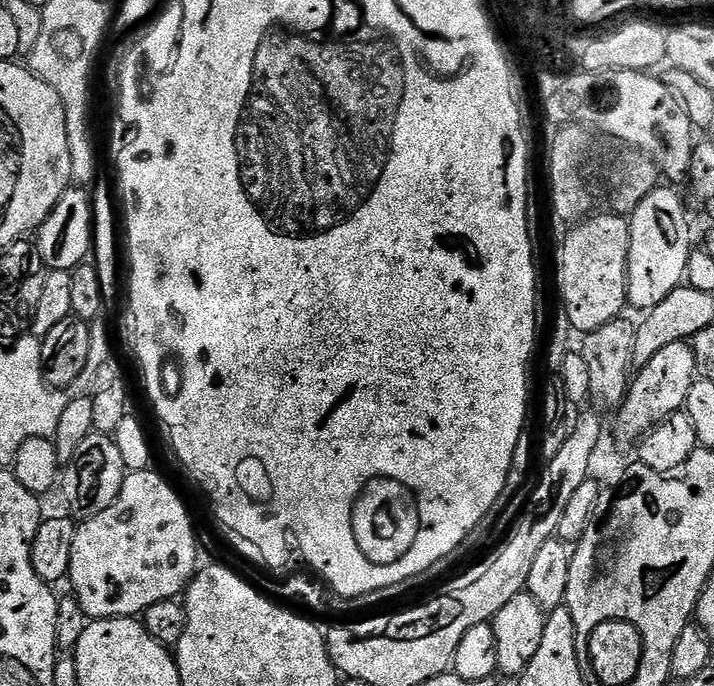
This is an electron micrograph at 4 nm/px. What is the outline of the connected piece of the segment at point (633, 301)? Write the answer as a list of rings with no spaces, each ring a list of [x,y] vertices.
[[[656,188],[649,196],[641,195],[639,206],[631,209],[628,229],[628,304],[647,310],[658,306],[658,302],[685,283],[688,259],[694,251],[688,212],[674,189]]]

